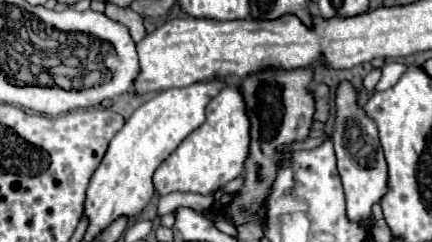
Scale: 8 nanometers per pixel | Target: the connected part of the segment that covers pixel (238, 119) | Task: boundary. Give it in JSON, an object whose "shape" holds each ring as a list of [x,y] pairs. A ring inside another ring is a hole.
{"shape":[[[223,87],[221,93],[209,101],[205,113],[205,123],[189,133],[183,143],[157,167],[153,183],[161,195],[173,191],[211,193],[245,171],[245,157],[249,155],[249,117],[245,117],[241,91],[237,87]]]}

